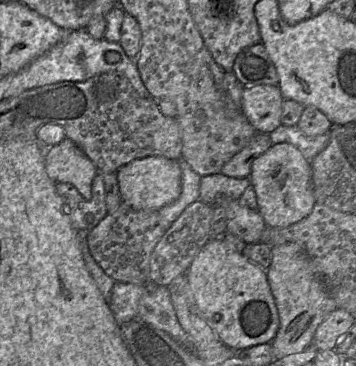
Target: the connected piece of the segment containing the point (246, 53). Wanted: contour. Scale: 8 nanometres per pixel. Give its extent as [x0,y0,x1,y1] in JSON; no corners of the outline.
[232,42,279,86]

